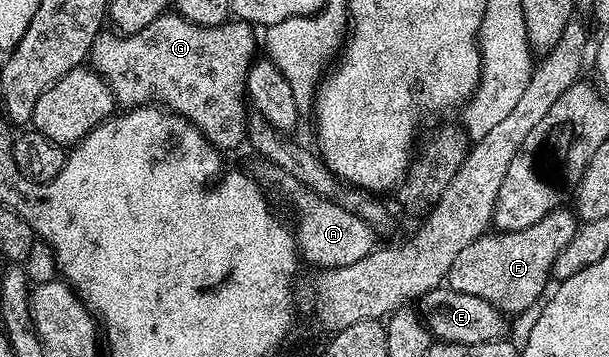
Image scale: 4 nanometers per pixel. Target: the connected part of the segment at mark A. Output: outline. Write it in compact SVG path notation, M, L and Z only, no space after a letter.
M260 160L253 177L260 186L268 185L276 189L289 204L295 208L295 217L299 220L299 226L294 226L293 234L297 242L297 248L302 258L319 265L320 270L336 269L337 267L349 267L365 255L369 255L377 247L376 230L369 223L365 223L357 214L343 208L338 200L326 201L326 196L320 195L313 189L306 189L292 173L287 173L281 167L271 165L267 161Z

